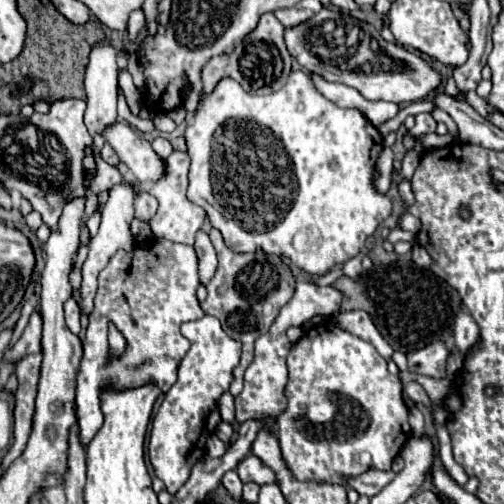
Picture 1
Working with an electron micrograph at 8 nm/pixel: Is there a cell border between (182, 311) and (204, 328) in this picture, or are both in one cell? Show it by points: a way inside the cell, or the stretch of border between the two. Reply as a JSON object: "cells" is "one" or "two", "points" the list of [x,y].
{"cells":"two","points":[[165,393],[176,383],[180,362],[191,346],[190,340],[181,334],[181,325],[200,319],[205,313]]}

